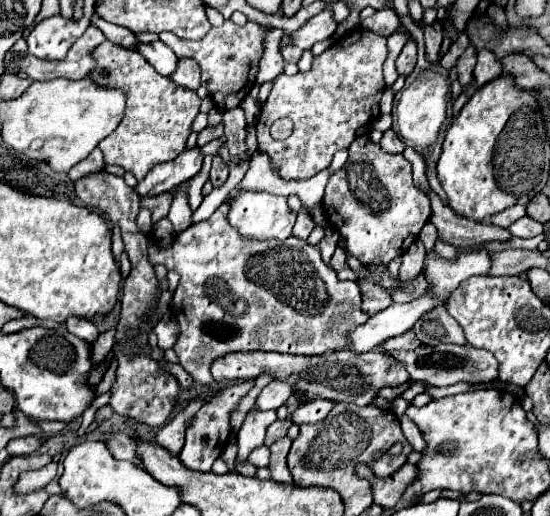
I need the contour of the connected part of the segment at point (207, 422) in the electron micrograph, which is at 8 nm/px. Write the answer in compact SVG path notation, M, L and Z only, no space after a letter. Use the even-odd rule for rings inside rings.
M243 381L243 383L235 385L235 387L225 387L223 395L219 395L219 399L215 399L215 403L205 403L197 411L197 415L191 419L191 427L187 429L185 447L179 453L179 459L181 459L181 463L187 469L193 469L193 471L211 471L213 461L225 451L225 445L229 443L229 437L231 437L229 417L231 417L233 409L239 405L241 397L247 395L251 387L253 387L253 381Z

